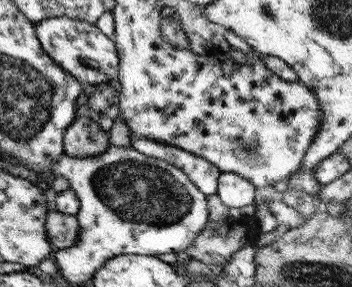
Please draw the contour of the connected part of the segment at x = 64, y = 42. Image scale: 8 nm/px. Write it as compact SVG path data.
M48 17L33 25L42 50L62 70L84 85L106 83L117 74L117 52L113 39L104 36L93 24L66 17Z

